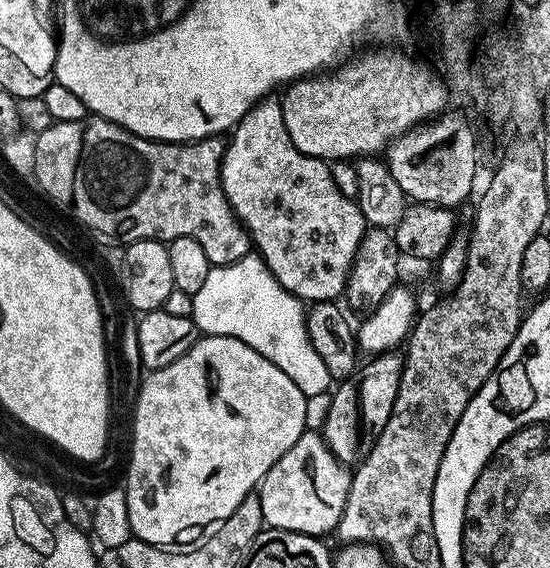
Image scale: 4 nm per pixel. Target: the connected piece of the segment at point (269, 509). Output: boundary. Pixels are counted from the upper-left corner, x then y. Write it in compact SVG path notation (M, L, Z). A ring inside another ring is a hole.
M306 430L301 433L299 439L274 463L258 485L257 494L260 499L260 507L263 510L265 525L268 528L295 531L299 534L311 534L325 537L332 534L342 517L343 507L346 506L347 495L350 491L350 470L342 465L334 453L326 444L324 436L316 430Z

